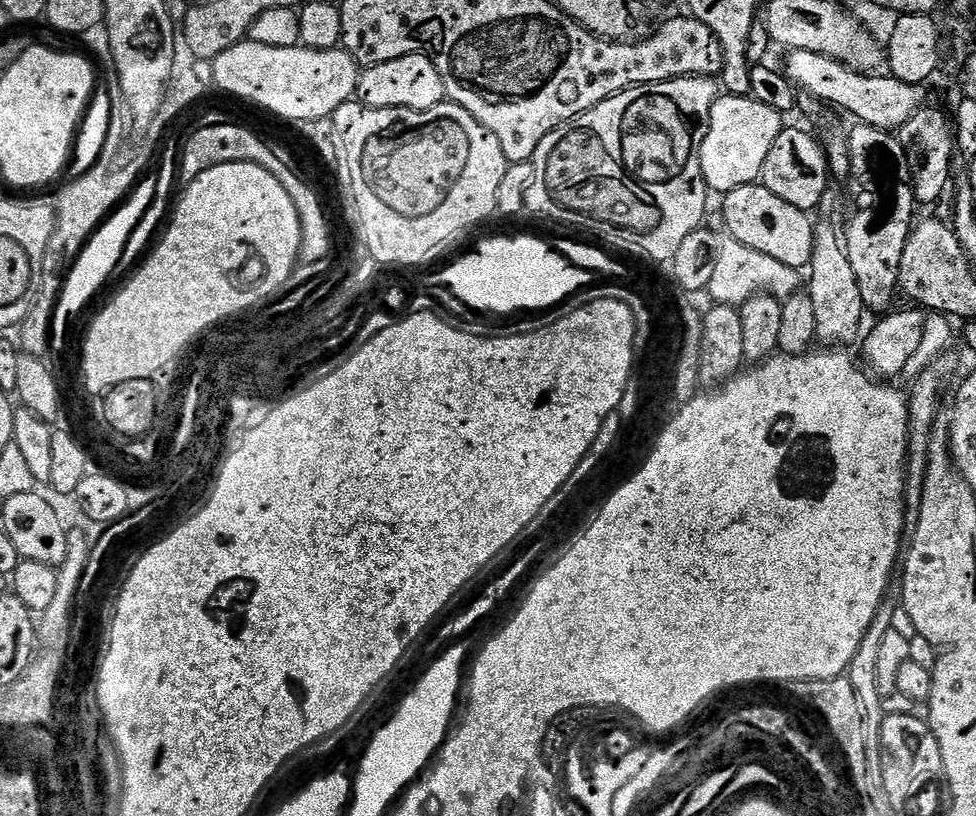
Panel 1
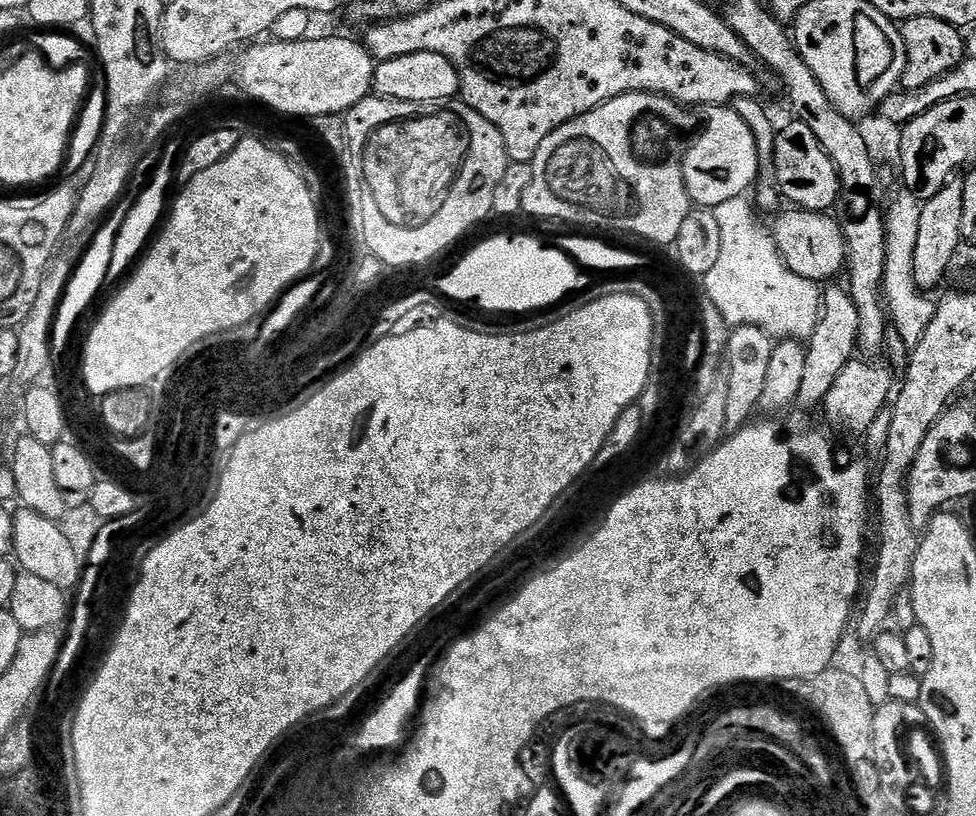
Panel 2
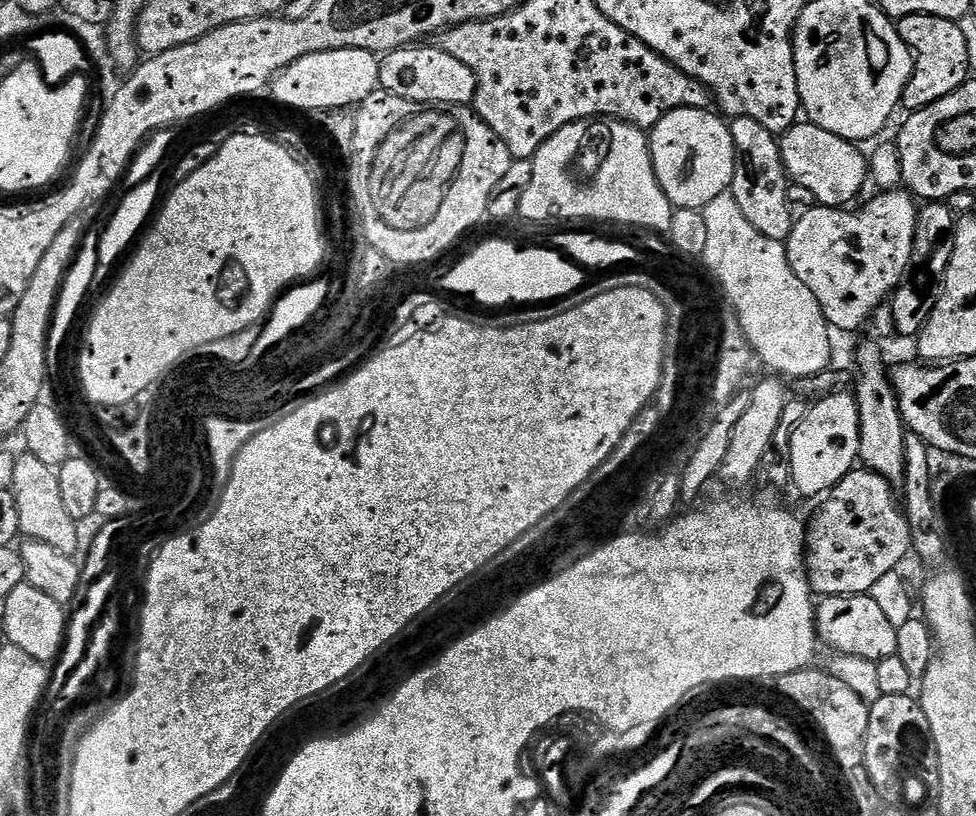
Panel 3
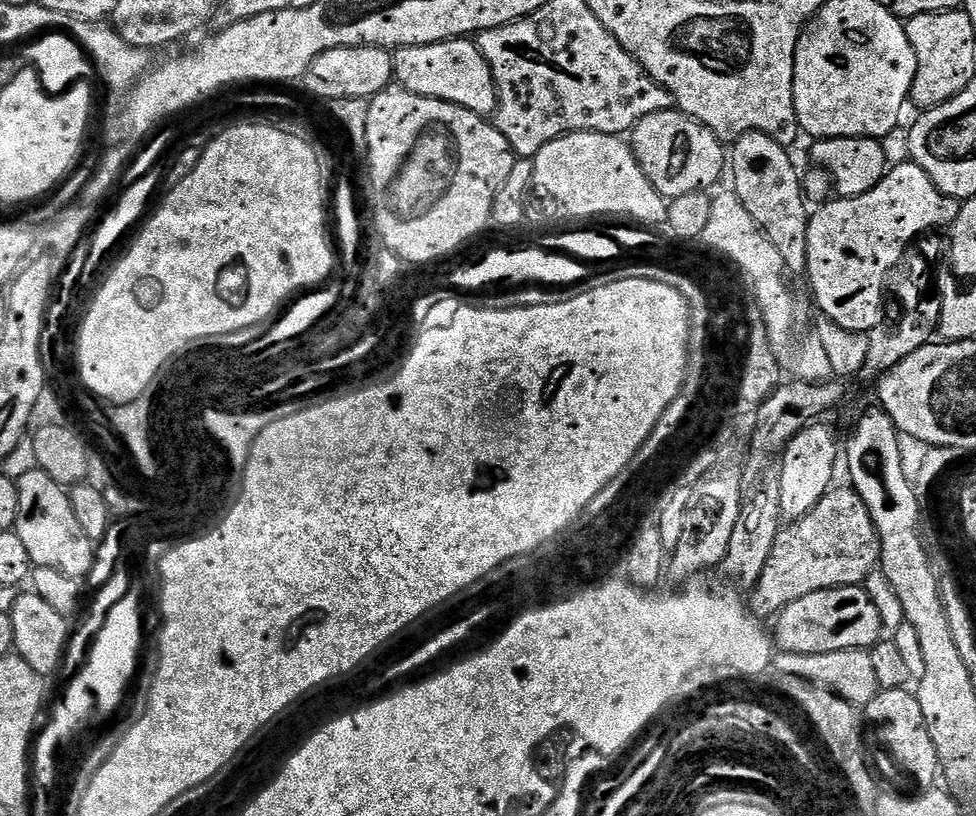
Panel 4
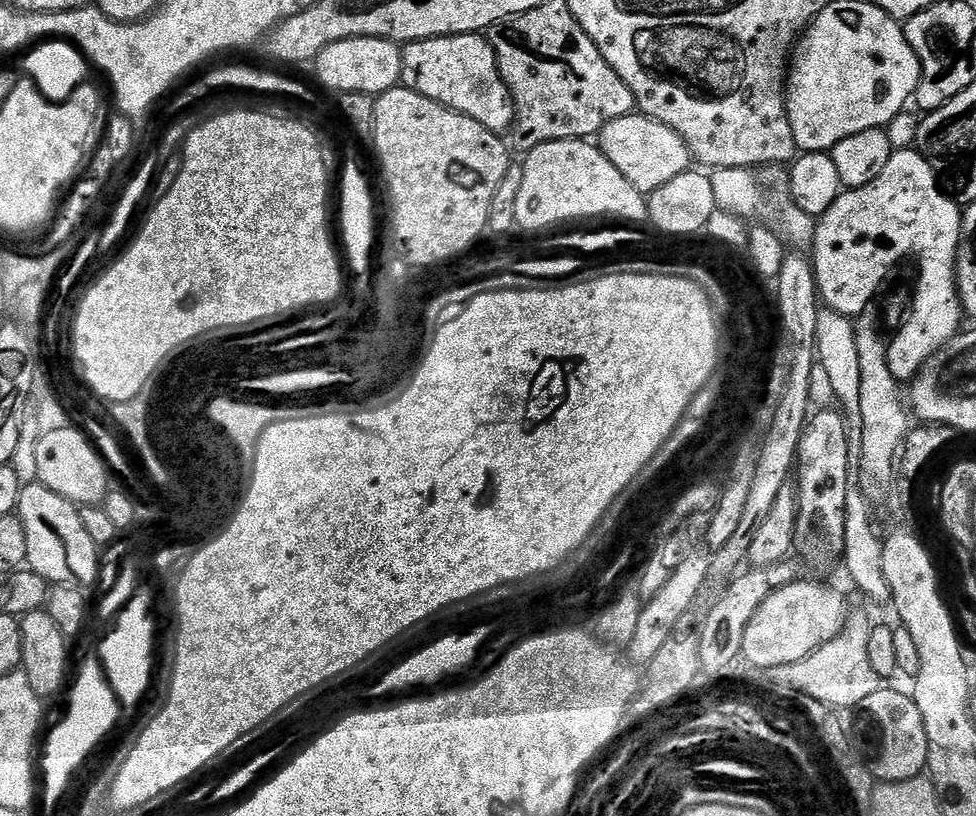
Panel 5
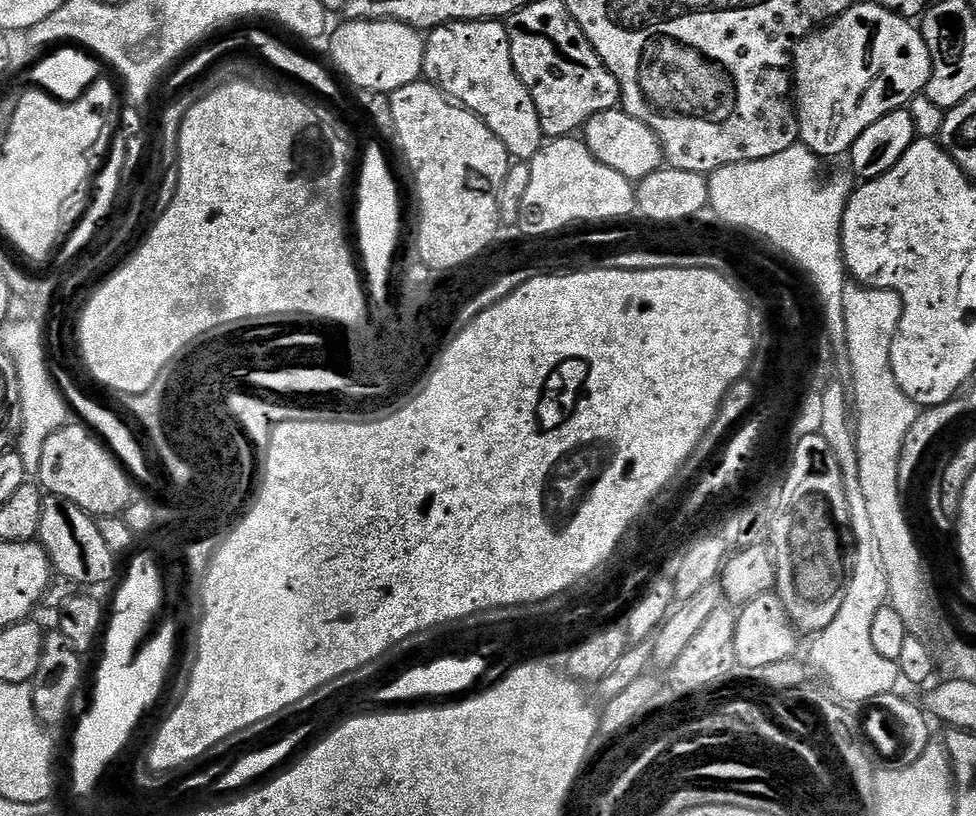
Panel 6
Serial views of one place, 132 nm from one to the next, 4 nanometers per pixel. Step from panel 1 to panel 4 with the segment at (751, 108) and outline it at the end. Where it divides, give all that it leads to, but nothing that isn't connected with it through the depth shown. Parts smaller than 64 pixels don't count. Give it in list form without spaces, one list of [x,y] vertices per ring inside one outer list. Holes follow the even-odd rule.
[[[679,110],[655,112],[639,120],[630,133],[630,147],[648,181],[665,198],[675,198],[682,194],[711,189],[711,184],[723,172],[724,175],[726,172],[725,145],[717,140],[708,129],[702,127],[699,122],[693,120],[691,116],[685,116]]]

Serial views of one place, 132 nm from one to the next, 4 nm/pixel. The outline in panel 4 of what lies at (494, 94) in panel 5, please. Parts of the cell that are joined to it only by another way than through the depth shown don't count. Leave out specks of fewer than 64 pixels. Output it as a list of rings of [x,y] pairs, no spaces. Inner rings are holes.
[[[468,38],[443,40],[437,44],[420,44],[395,49],[392,57],[395,83],[419,96],[445,100],[485,118],[496,111],[494,74],[475,43]]]

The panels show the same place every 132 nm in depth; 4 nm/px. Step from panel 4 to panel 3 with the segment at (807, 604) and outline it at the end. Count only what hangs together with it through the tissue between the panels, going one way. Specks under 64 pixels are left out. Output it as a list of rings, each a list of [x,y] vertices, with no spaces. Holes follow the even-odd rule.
[[[870,594],[823,597],[817,605],[816,627],[819,639],[823,643],[825,641],[836,647],[836,650],[843,655],[859,656],[860,658],[866,658],[867,661],[878,663],[882,659],[894,656],[897,652],[897,628],[892,626],[884,611]]]

